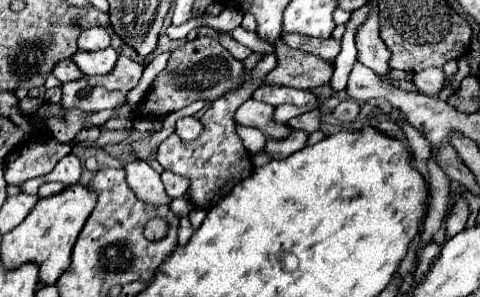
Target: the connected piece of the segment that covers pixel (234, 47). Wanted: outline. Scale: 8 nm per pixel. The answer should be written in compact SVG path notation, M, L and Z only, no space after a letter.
M220 33L220 43L234 55L234 57L238 57L238 59L246 59L252 51L248 49L248 47L244 47L244 45L240 45L238 41L234 41L230 35L226 35L226 33Z

